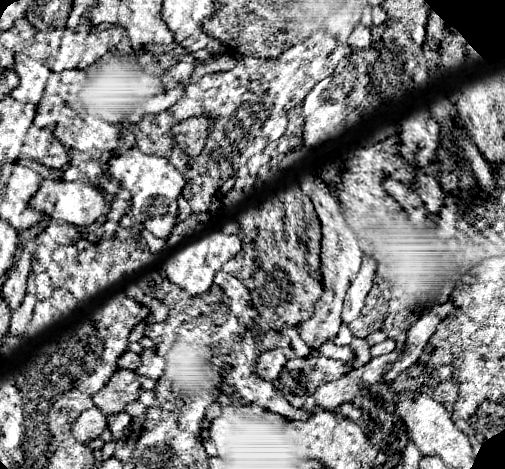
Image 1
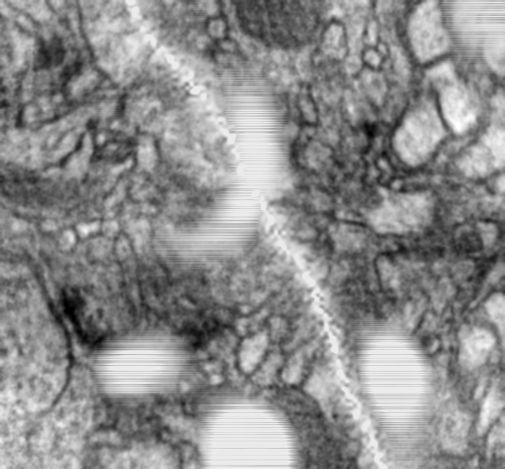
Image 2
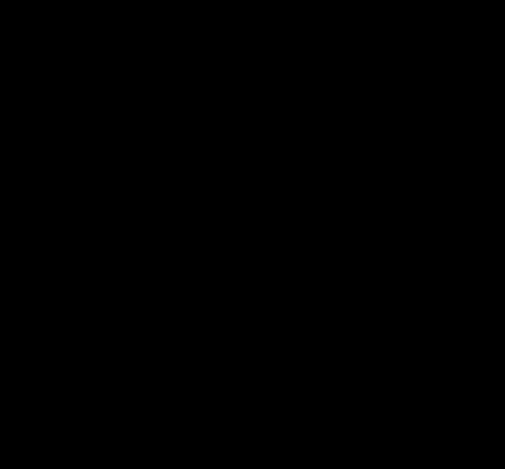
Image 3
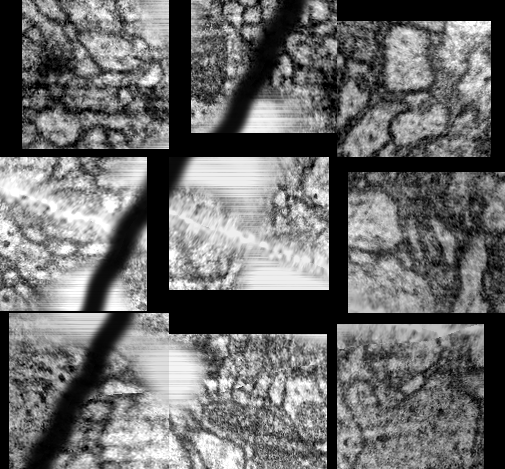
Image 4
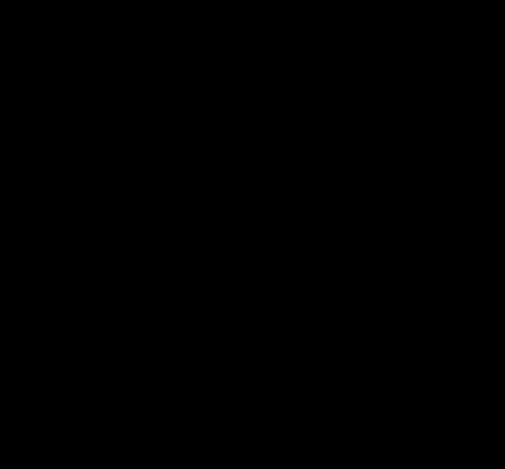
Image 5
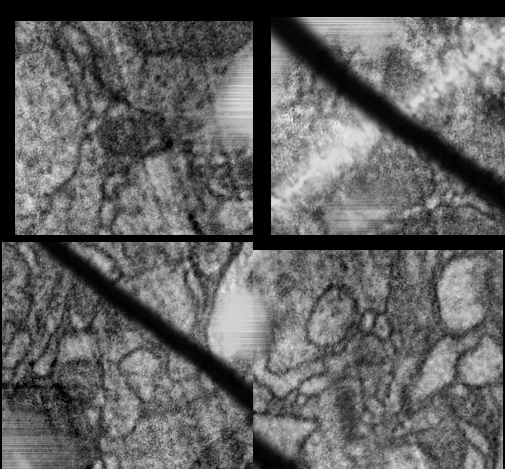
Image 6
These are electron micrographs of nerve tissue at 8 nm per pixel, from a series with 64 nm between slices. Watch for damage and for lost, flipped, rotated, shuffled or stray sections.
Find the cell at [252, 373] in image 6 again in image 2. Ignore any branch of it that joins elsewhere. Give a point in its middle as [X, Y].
[493, 404]

